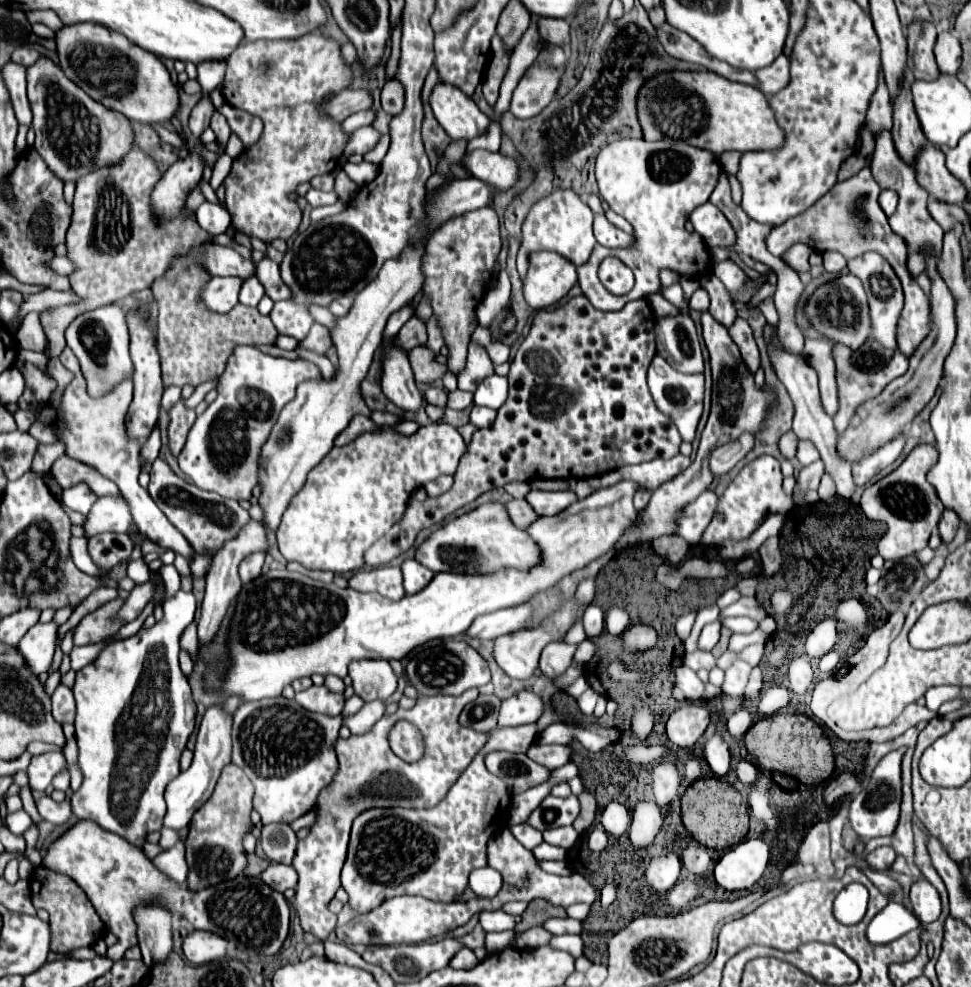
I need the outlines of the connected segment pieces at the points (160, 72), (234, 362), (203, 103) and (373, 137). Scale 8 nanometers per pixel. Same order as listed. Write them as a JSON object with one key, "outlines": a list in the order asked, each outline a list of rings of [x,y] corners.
{"outlines":[[[[97,23],[65,25],[57,31],[55,41],[61,69],[91,99],[143,125],[165,125],[177,117],[181,101],[179,87],[171,81],[167,67],[151,51],[133,45],[125,35]]],[[[235,347],[233,355],[229,357],[227,369],[219,379],[219,395],[217,399],[207,407],[205,413],[201,413],[187,437],[187,443],[179,455],[179,467],[181,471],[199,487],[205,491],[213,491],[221,497],[227,499],[251,499],[253,495],[253,487],[257,485],[257,477],[259,477],[259,453],[261,453],[261,445],[265,445],[265,441],[269,439],[269,433],[273,429],[273,425],[277,423],[277,417],[281,413],[281,409],[293,401],[295,397],[295,389],[299,383],[307,381],[307,379],[323,379],[321,371],[311,363],[311,361],[289,361],[289,359],[281,359],[281,357],[273,357],[267,355],[255,347]]],[[[205,95],[205,97],[195,105],[195,109],[191,111],[189,131],[191,131],[191,135],[193,135],[195,139],[199,139],[201,133],[209,127],[209,119],[211,119],[213,111],[215,111],[215,107],[211,105],[211,101],[209,101],[207,95]]],[[[361,127],[361,129],[355,129],[351,135],[349,135],[349,141],[345,145],[345,151],[343,151],[343,157],[351,157],[355,153],[359,155],[365,155],[367,151],[371,151],[375,147],[375,143],[379,141],[379,131],[373,129],[373,127]]]]}

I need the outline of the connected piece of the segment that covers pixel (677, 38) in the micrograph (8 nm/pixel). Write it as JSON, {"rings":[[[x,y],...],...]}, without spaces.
{"rings":[[[663,23],[657,29],[657,37],[661,41],[661,45],[665,47],[665,51],[681,61],[689,61],[695,65],[705,67],[707,71],[713,71],[729,81],[737,81],[737,83],[745,83],[745,85],[757,85],[757,77],[751,71],[741,71],[741,69],[733,69],[729,67],[725,61],[715,59],[713,55],[705,53],[705,49],[701,49],[701,45],[697,45],[697,41],[693,41],[693,37],[689,37],[687,33],[681,33],[679,29],[671,27],[669,23]]]}

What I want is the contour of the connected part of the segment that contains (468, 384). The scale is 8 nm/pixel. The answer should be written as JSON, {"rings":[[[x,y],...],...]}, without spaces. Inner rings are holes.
{"rings":[[[471,341],[467,363],[465,363],[463,371],[459,373],[459,389],[473,393],[477,389],[477,385],[489,375],[493,375],[493,363],[487,355],[487,349],[483,345]]]}

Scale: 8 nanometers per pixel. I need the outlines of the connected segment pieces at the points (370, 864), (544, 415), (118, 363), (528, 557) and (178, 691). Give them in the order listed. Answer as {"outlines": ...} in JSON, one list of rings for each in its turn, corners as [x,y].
{"outlines":[[[[519,725],[519,727],[495,727],[489,733],[489,741],[473,757],[469,767],[461,773],[455,785],[449,789],[445,799],[431,809],[369,809],[353,821],[351,841],[347,851],[347,861],[341,873],[341,885],[349,893],[349,905],[355,913],[365,915],[379,907],[383,901],[397,895],[421,895],[425,899],[451,903],[463,895],[469,887],[469,873],[477,867],[487,867],[487,841],[491,835],[507,825],[507,809],[511,805],[511,795],[499,777],[489,773],[483,765],[483,757],[489,751],[527,751],[537,739],[537,725]]],[[[579,295],[551,311],[539,311],[533,319],[529,335],[523,339],[511,361],[507,375],[509,397],[503,407],[499,407],[495,423],[489,429],[473,433],[471,443],[459,461],[453,487],[441,497],[427,497],[425,501],[411,497],[401,519],[389,529],[389,533],[369,547],[365,563],[369,567],[389,563],[413,545],[423,527],[431,527],[455,509],[473,503],[485,491],[503,487],[509,481],[587,479],[625,465],[645,463],[657,457],[673,457],[679,451],[681,435],[677,433],[673,421],[669,421],[657,405],[653,405],[653,397],[647,387],[647,369],[655,357],[653,321],[655,315],[647,299],[629,301],[619,311],[601,311],[595,309],[585,295]]],[[[119,305],[99,307],[79,315],[65,331],[67,345],[81,363],[81,371],[87,379],[87,391],[91,397],[105,397],[117,383],[133,377],[133,361],[129,357],[129,331],[125,313]]],[[[485,503],[469,513],[449,519],[443,527],[433,531],[427,541],[417,547],[415,559],[435,573],[491,573],[501,567],[529,569],[537,565],[539,549],[527,533],[511,523],[501,503]]],[[[179,589],[163,603],[163,619],[153,627],[143,627],[129,639],[107,645],[99,657],[77,671],[73,685],[75,695],[75,739],[78,746],[77,765],[83,773],[81,789],[71,797],[73,813],[109,829],[133,845],[141,847],[145,835],[161,829],[165,817],[163,791],[169,781],[179,775],[179,757],[195,727],[195,703],[187,677],[179,669],[179,639],[193,623],[197,599],[193,591]]]]}

